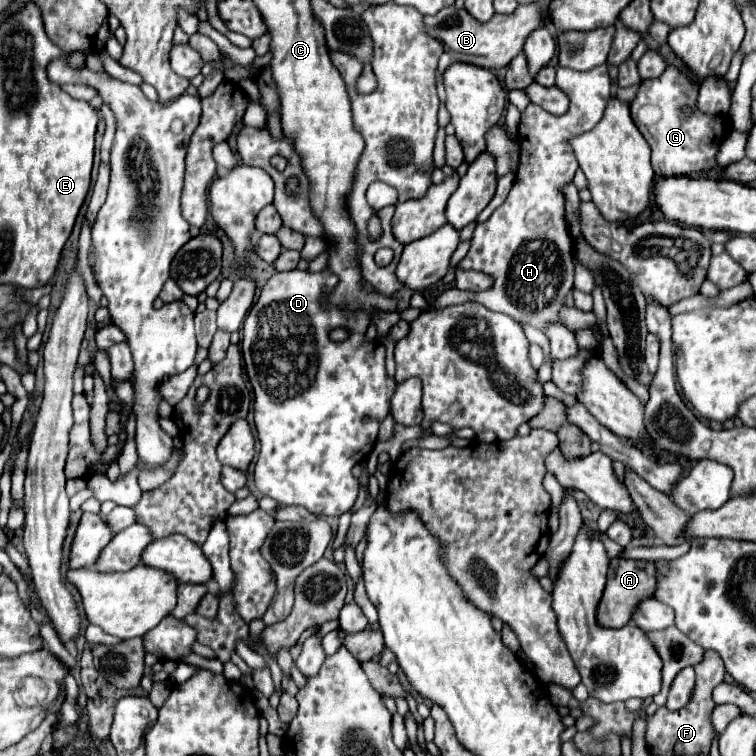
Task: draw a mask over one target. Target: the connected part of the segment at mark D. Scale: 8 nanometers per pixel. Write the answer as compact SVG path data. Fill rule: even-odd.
M290 270L290 272L278 272L274 274L266 286L260 292L258 302L252 306L252 310L248 312L244 326L242 326L242 354L244 354L244 362L246 362L246 372L248 378L252 382L254 388L254 424L256 424L256 432L258 432L258 440L260 440L260 454L256 460L256 470L254 470L254 482L256 488L264 494L270 496L274 500L278 500L280 504L296 504L296 506L304 506L306 510L310 510L316 516L342 516L346 510L350 510L358 498L358 480L352 476L352 468L366 460L368 454L372 452L374 444L376 444L376 436L378 436L378 426L380 422L386 418L388 410L390 410L390 396L396 390L396 382L394 378L386 376L386 368L384 368L384 358L386 358L386 348L382 346L382 342L372 340L366 342L364 340L364 332L368 328L368 316L360 314L352 314L346 316L342 310L328 310L324 308L324 288L332 290L338 284L338 278L330 272L306 272L306 270ZM334 328L346 328L348 330L348 338L342 342L334 342L330 340L330 332Z

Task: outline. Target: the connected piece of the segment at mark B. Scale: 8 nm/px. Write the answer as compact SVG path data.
M520 4L516 12L508 16L496 14L492 20L484 24L480 24L478 20L472 20L472 16L464 8L448 6L434 16L424 16L424 28L432 38L444 44L444 50L452 56L454 62L498 70L510 64L510 60L522 50L526 36L532 30L540 28L544 20L546 20L546 12L540 8L540 4Z

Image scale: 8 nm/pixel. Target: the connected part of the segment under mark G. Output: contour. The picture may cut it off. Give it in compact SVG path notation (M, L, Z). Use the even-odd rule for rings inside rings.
M668 66L662 76L644 80L638 96L632 100L634 124L646 138L652 138L652 168L658 176L706 174L718 166L716 148L720 148L720 140L728 136L732 124L728 116L706 114L698 110L698 90L700 84L688 72ZM684 108L690 108L690 114L684 114Z

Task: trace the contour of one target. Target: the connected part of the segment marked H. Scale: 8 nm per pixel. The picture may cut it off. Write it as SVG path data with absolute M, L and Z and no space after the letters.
M604 64L588 72L558 68L556 86L568 96L568 110L562 116L554 116L540 106L526 106L518 126L520 164L514 186L510 188L504 204L498 206L484 224L476 226L470 250L458 264L462 270L480 270L490 274L494 278L494 288L486 292L446 289L434 302L434 308L476 300L494 312L512 316L518 324L532 324L538 330L544 330L552 344L552 358L564 360L576 356L580 348L574 334L562 324L546 326L546 320L556 320L558 310L564 306L564 300L574 286L572 238L564 220L564 194L560 188L570 184L578 170L576 156L572 154L568 140L600 122L606 102L610 100L610 84Z

